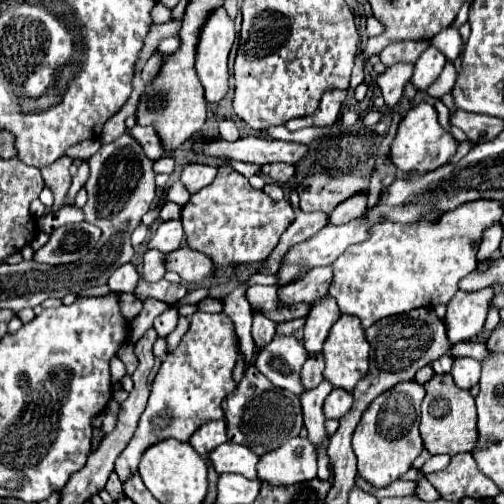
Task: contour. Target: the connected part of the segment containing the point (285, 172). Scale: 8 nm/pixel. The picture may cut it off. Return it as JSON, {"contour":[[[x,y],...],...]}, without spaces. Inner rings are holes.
{"contour":[[[284,162],[264,164],[262,166],[262,174],[268,176],[272,182],[284,184],[284,182],[288,182],[294,176],[294,166]]]}

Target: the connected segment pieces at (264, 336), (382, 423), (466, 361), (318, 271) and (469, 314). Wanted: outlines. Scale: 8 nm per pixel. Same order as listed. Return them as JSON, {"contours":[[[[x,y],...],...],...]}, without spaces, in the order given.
{"contours":[[[[252,308],[252,318],[254,318],[254,326],[252,326],[252,336],[256,342],[256,348],[266,346],[274,334],[276,334],[276,324],[272,320],[268,320],[260,310]]],[[[416,380],[398,382],[392,390],[382,392],[362,414],[354,438],[352,448],[358,458],[358,472],[374,486],[386,486],[398,480],[406,470],[410,470],[412,460],[422,452],[422,438],[418,432],[420,424],[420,404],[426,396],[424,386]]],[[[456,358],[452,364],[452,378],[458,388],[472,388],[480,380],[480,362],[474,358]]],[[[330,266],[312,268],[302,280],[296,280],[288,286],[282,286],[278,290],[278,302],[282,302],[282,306],[294,306],[298,302],[314,304],[328,294],[330,278],[332,278]]],[[[492,288],[480,292],[462,292],[458,290],[448,304],[444,322],[448,324],[448,338],[452,344],[474,338],[482,332],[484,320],[488,314],[488,300],[494,296]]]]}

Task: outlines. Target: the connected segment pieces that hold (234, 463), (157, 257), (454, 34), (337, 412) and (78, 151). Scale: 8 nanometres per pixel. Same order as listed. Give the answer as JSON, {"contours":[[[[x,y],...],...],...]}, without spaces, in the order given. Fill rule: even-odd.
{"contours":[[[[224,442],[208,454],[208,460],[218,474],[236,472],[236,474],[242,474],[250,480],[258,478],[256,476],[258,456],[246,446],[236,446],[232,442]]],[[[148,250],[144,254],[144,274],[142,278],[148,282],[156,282],[160,278],[164,278],[166,272],[166,258],[162,252],[158,250]]],[[[450,26],[450,28],[446,28],[442,34],[438,34],[438,36],[432,40],[432,44],[446,54],[448,62],[456,62],[456,58],[460,56],[460,52],[462,52],[462,48],[464,48],[464,40],[462,40],[460,32],[458,32],[454,26]]],[[[334,388],[324,400],[324,416],[326,418],[342,418],[352,406],[352,394],[342,388]]],[[[94,140],[94,142],[80,142],[78,146],[70,146],[70,150],[66,150],[64,156],[88,160],[94,155],[94,152],[96,152],[98,148],[100,148],[100,140]]]]}

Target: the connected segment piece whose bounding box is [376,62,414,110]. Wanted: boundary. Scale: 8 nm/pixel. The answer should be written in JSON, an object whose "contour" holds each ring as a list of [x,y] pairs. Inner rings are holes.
{"contour":[[[412,62],[392,64],[382,74],[378,74],[376,84],[378,84],[378,88],[380,88],[380,92],[386,100],[386,108],[392,110],[398,104],[398,100],[402,98],[404,88],[410,82],[412,74],[414,74],[414,64]]]}

